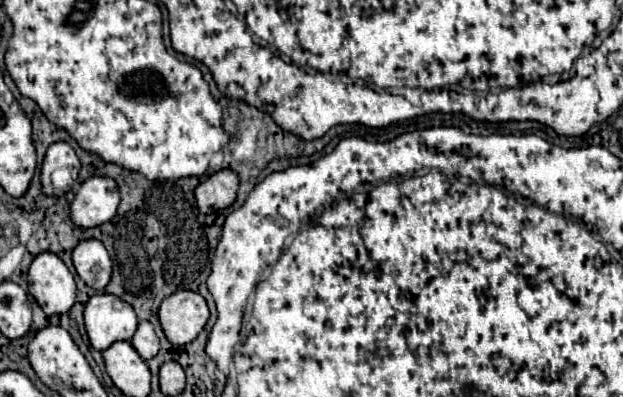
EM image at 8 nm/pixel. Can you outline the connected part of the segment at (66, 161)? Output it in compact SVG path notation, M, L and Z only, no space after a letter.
M55 142L55 144L51 144L49 150L47 150L47 154L45 154L45 160L43 160L43 166L41 166L41 184L43 184L43 192L45 194L57 194L57 190L51 184L51 174L53 174L53 170L57 170L61 166L71 168L73 180L77 178L81 162L79 162L75 150L67 142Z

